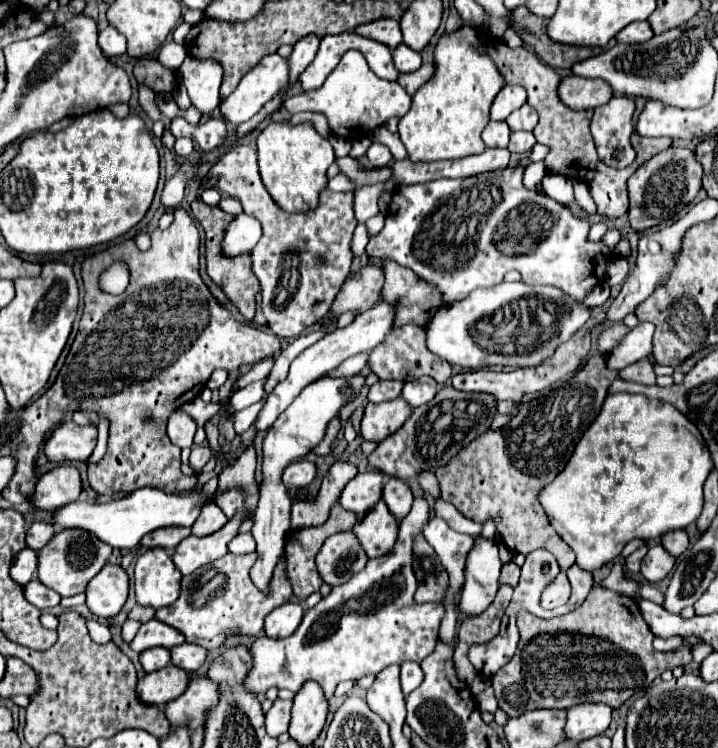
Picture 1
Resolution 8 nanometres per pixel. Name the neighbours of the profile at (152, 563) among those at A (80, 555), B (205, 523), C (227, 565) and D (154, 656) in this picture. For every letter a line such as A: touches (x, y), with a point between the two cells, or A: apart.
A: apart
B: apart
C: touches (176, 599)
D: apart

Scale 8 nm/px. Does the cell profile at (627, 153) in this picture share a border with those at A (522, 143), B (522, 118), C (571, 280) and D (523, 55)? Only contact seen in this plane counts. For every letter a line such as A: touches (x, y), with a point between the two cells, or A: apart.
A: apart
B: apart
C: apart
D: touches (596, 147)

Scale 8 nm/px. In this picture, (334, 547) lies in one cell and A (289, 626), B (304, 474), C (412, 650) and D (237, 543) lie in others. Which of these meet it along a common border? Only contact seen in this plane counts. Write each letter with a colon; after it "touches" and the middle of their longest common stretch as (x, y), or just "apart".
A: apart
B: apart
C: touches (353, 575)
D: apart

